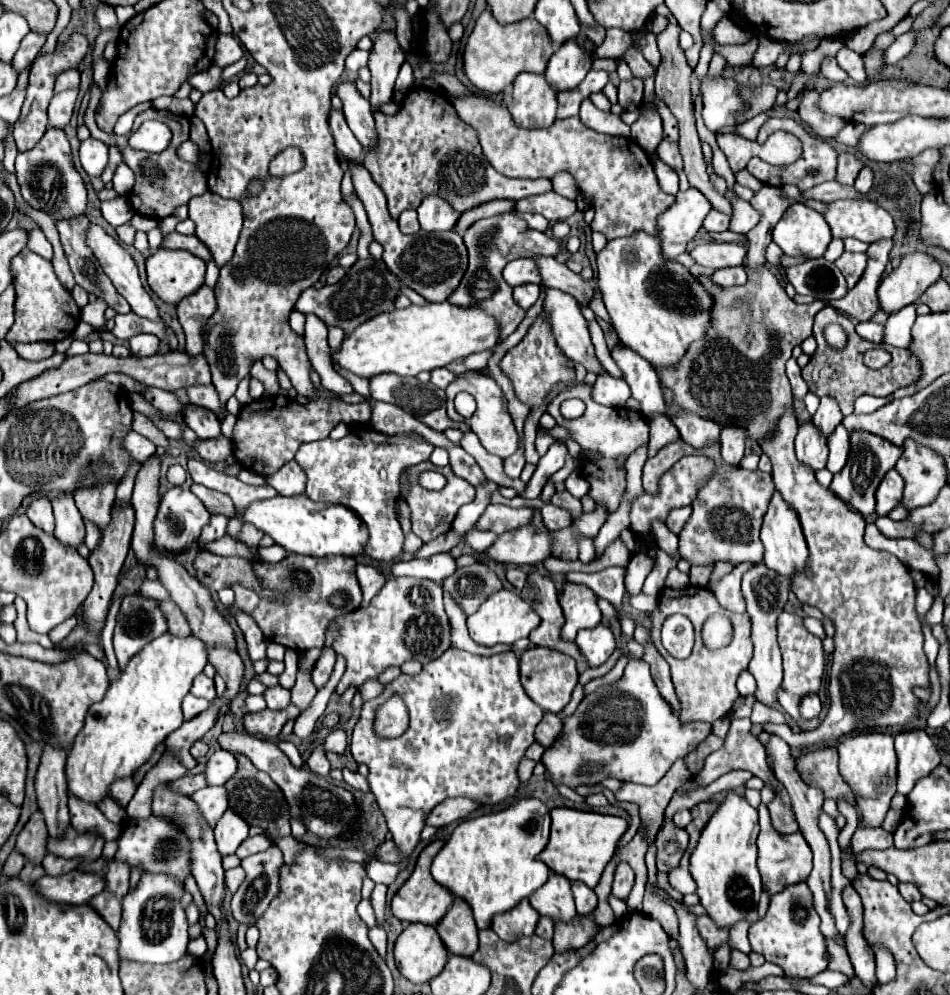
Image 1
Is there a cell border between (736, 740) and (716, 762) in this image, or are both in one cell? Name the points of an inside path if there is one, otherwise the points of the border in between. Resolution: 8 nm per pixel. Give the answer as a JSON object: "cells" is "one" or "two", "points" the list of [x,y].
{"cells":"one","points":[[734,756]]}

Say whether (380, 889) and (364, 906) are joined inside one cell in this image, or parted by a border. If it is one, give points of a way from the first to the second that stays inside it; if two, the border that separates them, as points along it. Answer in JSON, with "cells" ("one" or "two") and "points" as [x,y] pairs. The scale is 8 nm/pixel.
{"cells":"two","points":[[371,899],[371,903],[376,917],[376,925]]}

